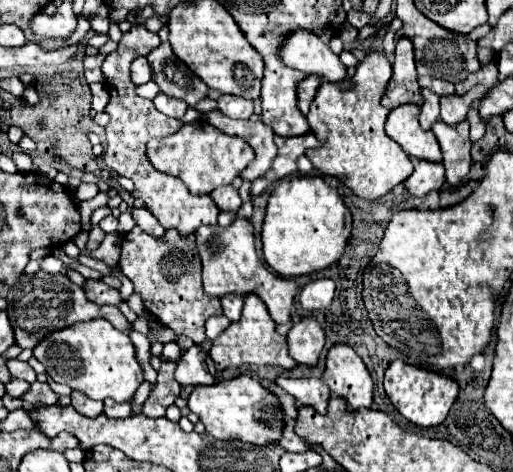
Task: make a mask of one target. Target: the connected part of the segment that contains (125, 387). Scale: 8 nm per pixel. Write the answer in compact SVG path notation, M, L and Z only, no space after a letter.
M91 319L53 331L39 341L39 345L35 345L33 355L45 365L47 375L53 381L65 383L71 389L79 389L85 395L101 401L107 397L117 403L129 401L143 381L143 371L135 359L131 339L117 331L107 319Z

